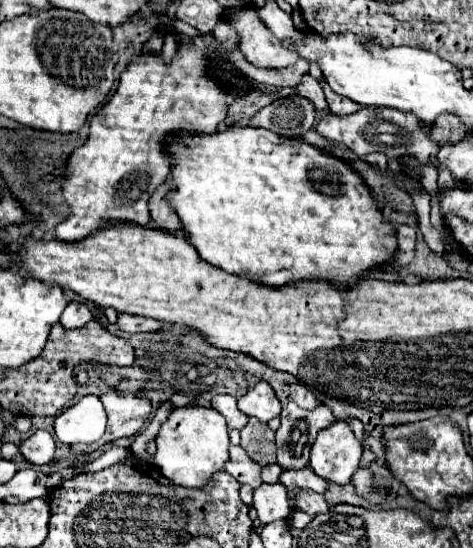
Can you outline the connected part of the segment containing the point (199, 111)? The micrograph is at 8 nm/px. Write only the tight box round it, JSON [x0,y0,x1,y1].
[55,21,237,241]

